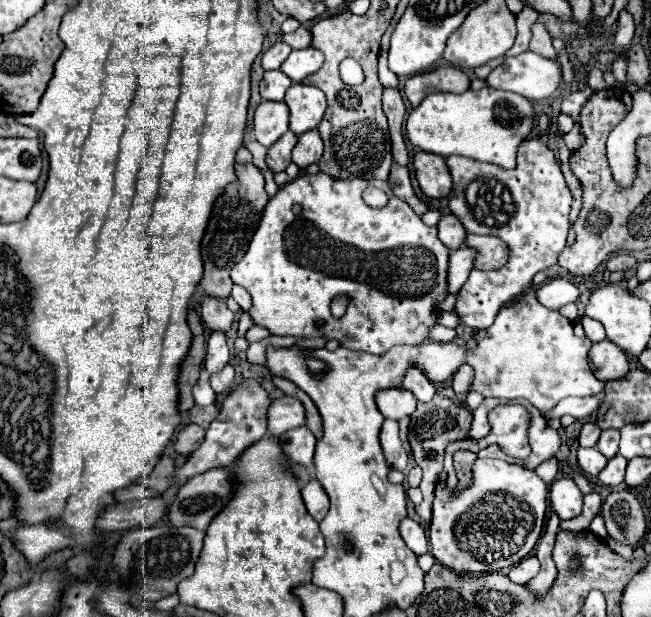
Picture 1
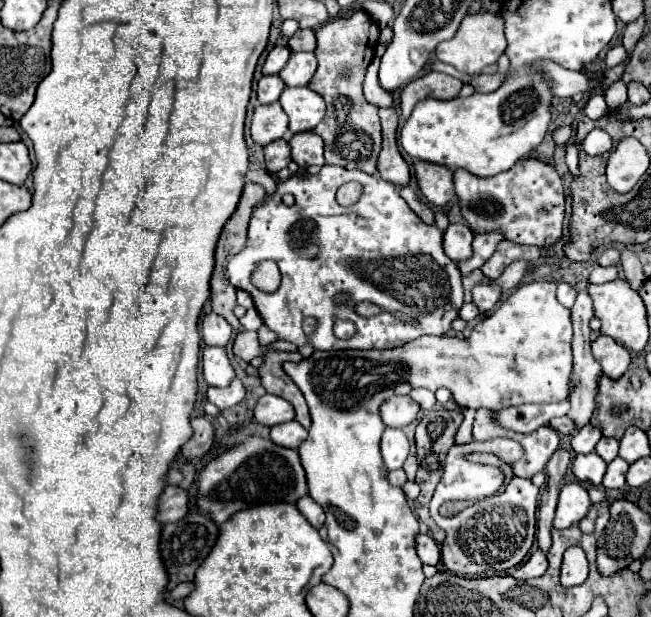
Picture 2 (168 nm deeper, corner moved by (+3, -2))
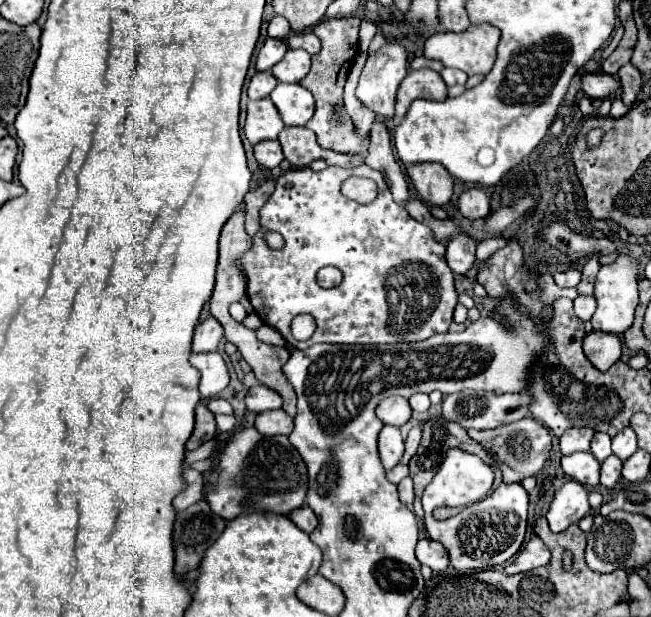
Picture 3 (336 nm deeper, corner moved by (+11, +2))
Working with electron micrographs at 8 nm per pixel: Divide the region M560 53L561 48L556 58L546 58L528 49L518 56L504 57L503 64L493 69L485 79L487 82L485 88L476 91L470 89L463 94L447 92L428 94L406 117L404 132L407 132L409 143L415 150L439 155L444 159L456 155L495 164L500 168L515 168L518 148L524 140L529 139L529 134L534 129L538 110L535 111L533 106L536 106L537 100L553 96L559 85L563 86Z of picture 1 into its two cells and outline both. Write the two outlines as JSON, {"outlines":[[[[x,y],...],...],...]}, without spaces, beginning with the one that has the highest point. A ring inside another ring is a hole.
{"outlines":[[[[559,48],[556,58],[546,58],[528,49],[526,52],[518,54],[518,56],[504,57],[503,64],[497,66],[495,70],[493,69],[487,76],[487,79],[485,79],[485,82],[487,82],[487,86],[496,88],[496,90],[502,90],[507,94],[513,92],[524,96],[529,101],[538,103],[537,100],[543,100],[543,98],[553,96],[559,85],[561,87],[563,86],[560,53],[562,53],[561,48]]],[[[485,86],[485,88],[481,88],[480,90],[467,90],[463,92],[463,94],[451,94],[447,92],[434,92],[433,94],[428,94],[425,99],[422,100],[421,103],[413,108],[412,112],[408,114],[406,117],[406,123],[404,123],[404,132],[407,132],[407,138],[409,139],[409,143],[413,145],[415,150],[422,151],[422,152],[429,152],[432,155],[439,155],[444,159],[447,159],[449,156],[463,156],[466,158],[471,158],[473,160],[486,162],[488,164],[495,164],[496,166],[500,166],[500,168],[505,169],[513,169],[516,165],[516,157],[518,154],[518,148],[523,143],[524,140],[529,139],[529,134],[534,129],[535,119],[538,113],[538,110],[535,111],[536,106],[535,102],[529,101],[529,99],[524,98],[519,94],[515,94],[510,92],[507,94],[502,90],[496,90],[496,88],[491,88],[489,86]]]]}

